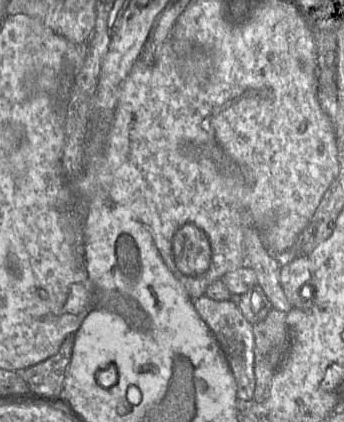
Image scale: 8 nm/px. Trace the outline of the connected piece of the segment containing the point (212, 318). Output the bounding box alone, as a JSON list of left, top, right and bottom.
[193,296,255,400]

